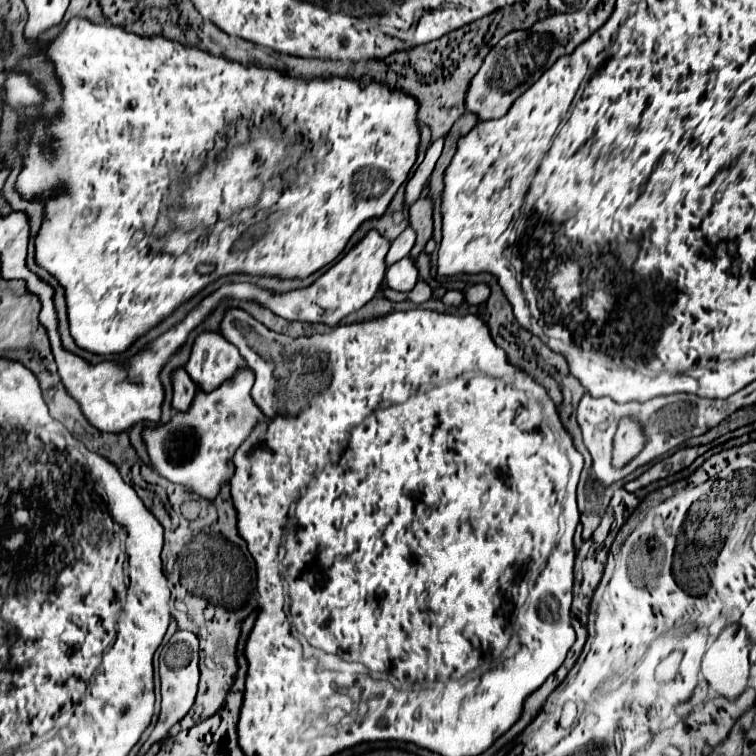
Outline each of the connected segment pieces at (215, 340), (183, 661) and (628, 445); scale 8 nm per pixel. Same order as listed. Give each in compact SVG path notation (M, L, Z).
M201 331L197 335L193 347L191 347L191 355L189 355L189 361L185 365L185 371L203 389L213 389L215 385L221 385L221 381L225 377L231 377L233 375L233 369L237 369L237 365L245 365L245 361L241 359L239 351L221 333Z
M177 631L169 643L165 645L165 651L161 653L159 659L159 673L161 673L161 715L159 721L149 737L149 745L155 741L161 741L167 737L169 729L179 723L185 713L191 709L195 695L197 695L197 685L199 685L199 639L191 631Z
M621 419L619 429L615 433L615 449L613 449L613 465L621 467L629 463L643 447L641 427L635 419Z

